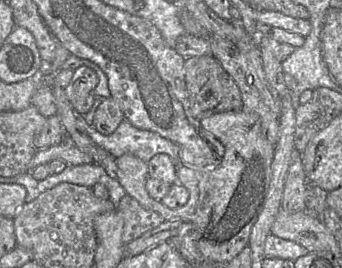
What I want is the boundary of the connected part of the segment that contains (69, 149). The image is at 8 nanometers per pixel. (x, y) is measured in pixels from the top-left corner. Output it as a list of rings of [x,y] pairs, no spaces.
[[[66,136],[60,145],[44,148],[35,153],[30,162],[30,170],[44,164],[49,164],[54,160],[61,160],[67,166],[77,166],[83,164],[93,164],[91,155],[80,150],[72,140]]]

